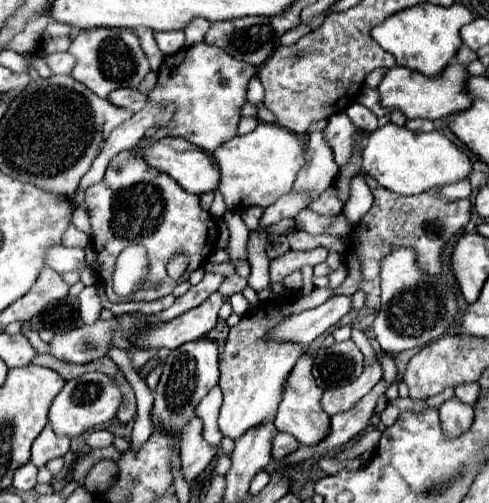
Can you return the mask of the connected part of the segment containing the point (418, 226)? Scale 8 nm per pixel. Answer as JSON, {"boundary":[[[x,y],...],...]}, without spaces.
{"boundary":[[[364,174],[366,184],[370,186],[372,194],[374,194],[374,204],[370,208],[370,212],[360,220],[360,224],[356,226],[358,232],[358,244],[352,246],[352,250],[358,254],[360,258],[360,266],[362,266],[362,274],[364,274],[364,282],[360,284],[360,288],[368,294],[366,306],[372,310],[380,308],[380,262],[384,256],[392,254],[396,250],[396,246],[408,246],[416,252],[418,256],[418,266],[424,274],[438,274],[442,270],[442,262],[440,262],[440,252],[442,246],[452,240],[458,232],[462,232],[462,228],[468,224],[470,220],[470,200],[454,200],[454,202],[446,202],[440,200],[438,194],[434,190],[430,190],[428,194],[416,194],[416,196],[400,196],[384,186],[380,186],[372,176]]]}

